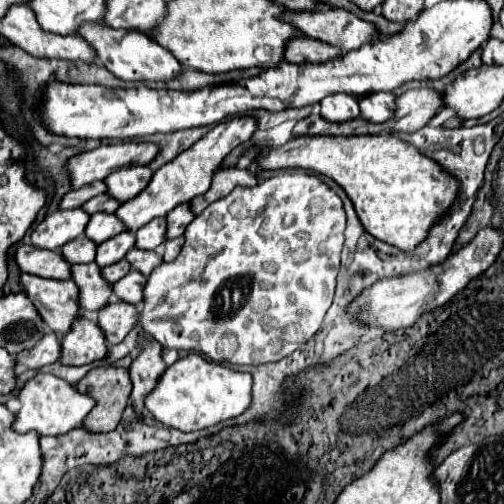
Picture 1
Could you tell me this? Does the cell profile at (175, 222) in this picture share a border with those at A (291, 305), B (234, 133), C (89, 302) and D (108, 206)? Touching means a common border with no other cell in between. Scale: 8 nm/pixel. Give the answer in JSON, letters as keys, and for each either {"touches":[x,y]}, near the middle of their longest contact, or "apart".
{"A":{"touches":[188,225]},"B":{"touches":[176,207]},"C":"apart","D":"apart"}

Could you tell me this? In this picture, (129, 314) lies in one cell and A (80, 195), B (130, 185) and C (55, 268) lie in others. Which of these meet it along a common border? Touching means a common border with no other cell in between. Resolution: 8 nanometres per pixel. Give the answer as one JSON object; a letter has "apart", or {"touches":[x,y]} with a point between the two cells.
{"A":"apart","B":"apart","C":"apart"}

